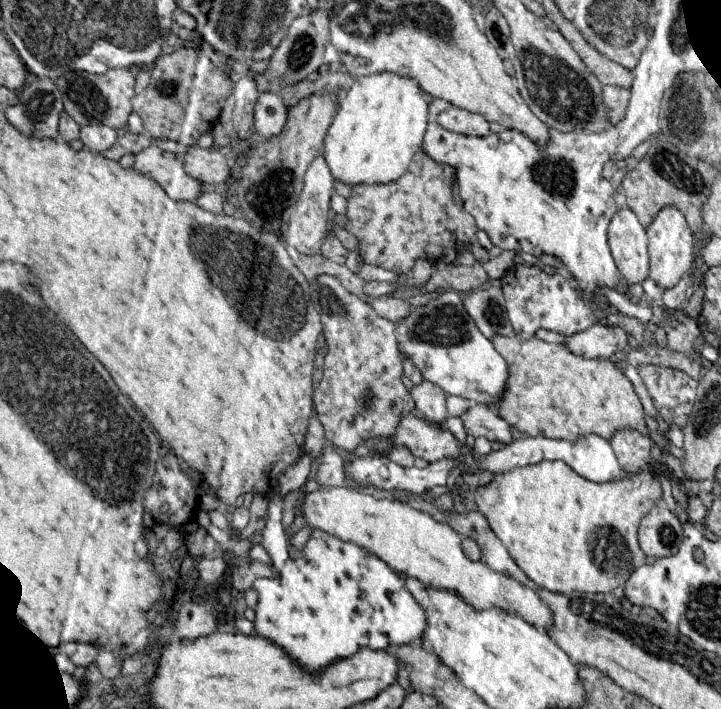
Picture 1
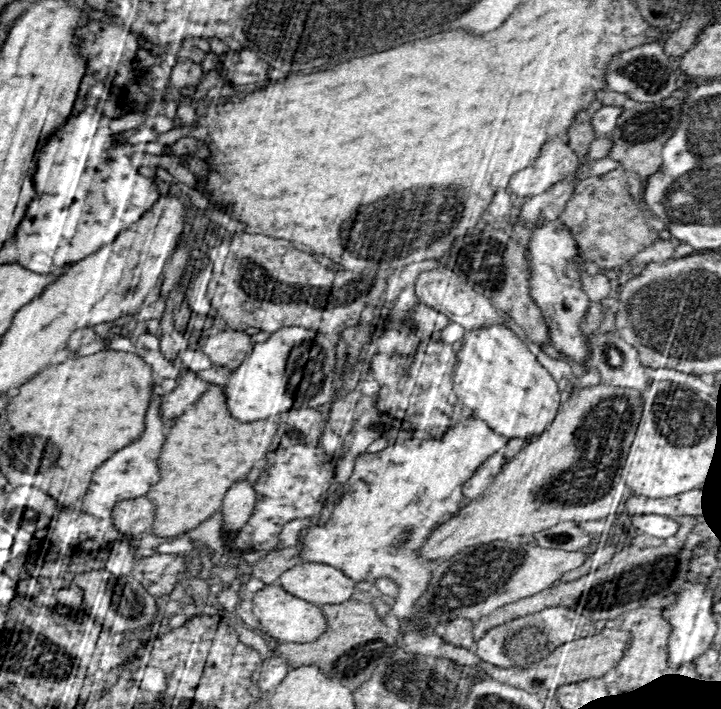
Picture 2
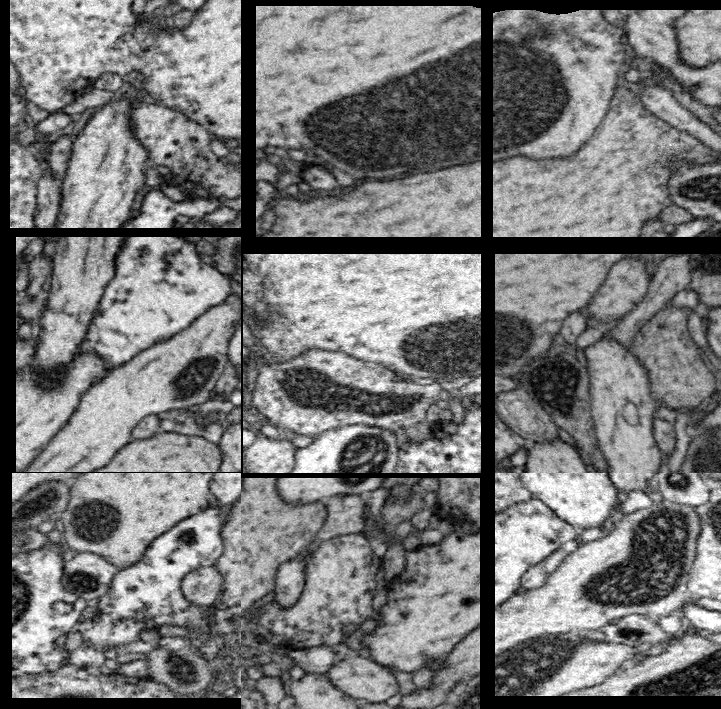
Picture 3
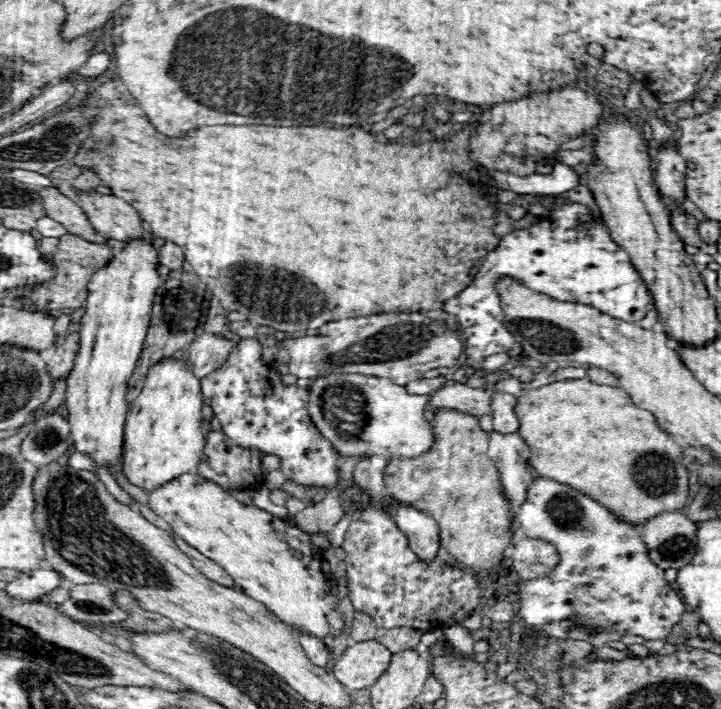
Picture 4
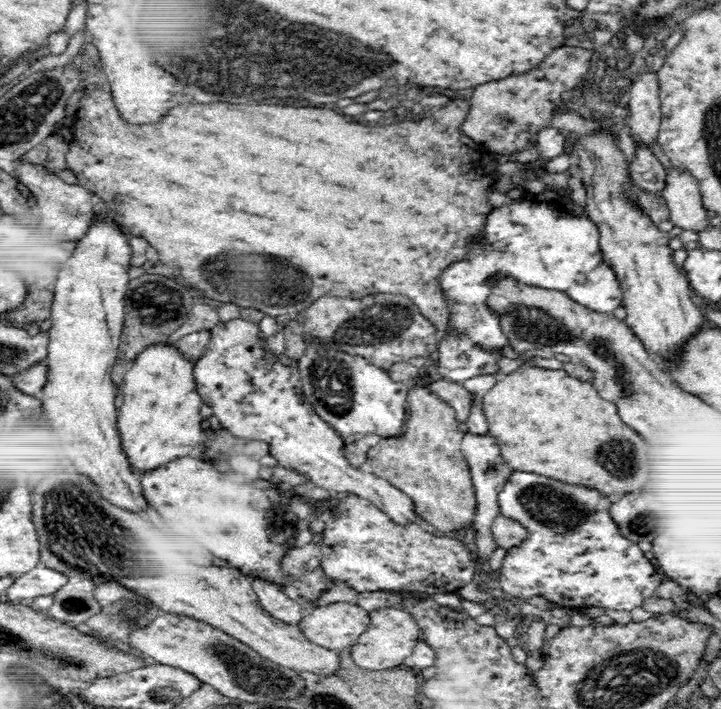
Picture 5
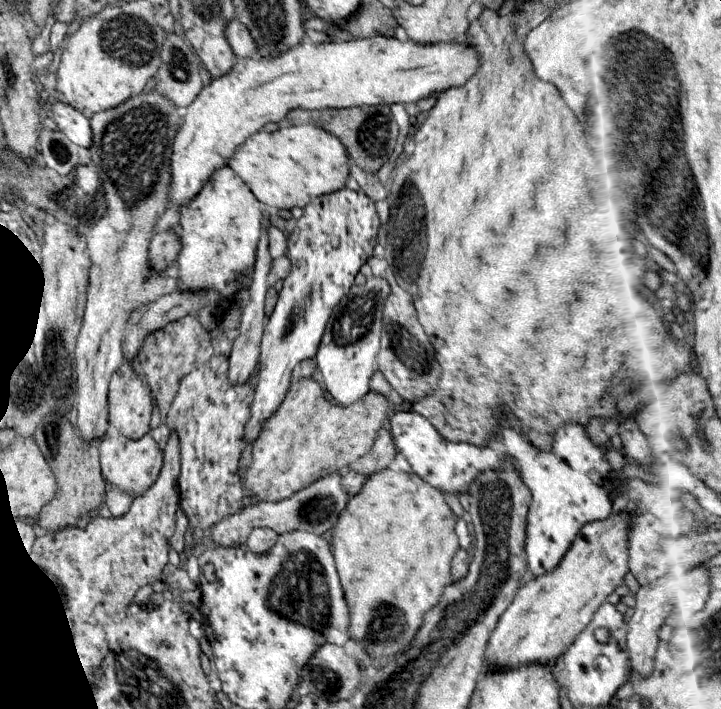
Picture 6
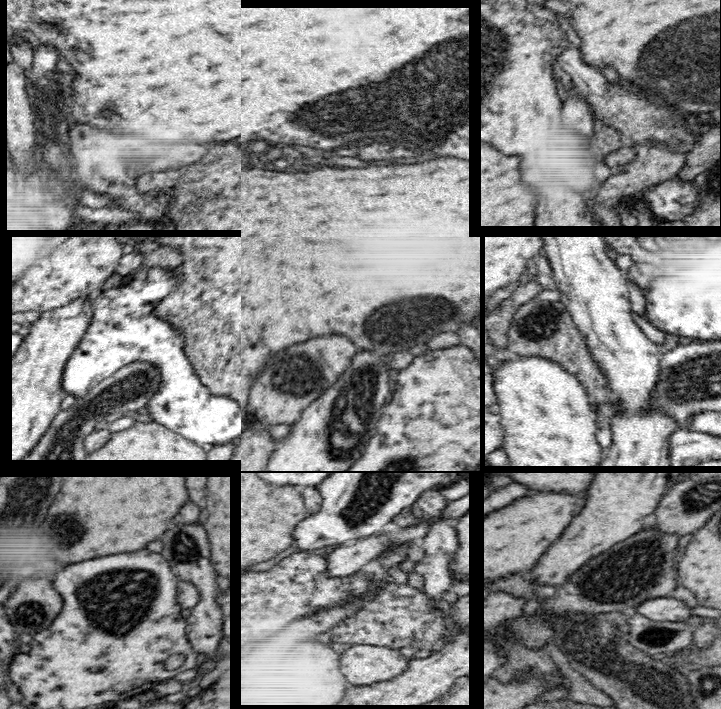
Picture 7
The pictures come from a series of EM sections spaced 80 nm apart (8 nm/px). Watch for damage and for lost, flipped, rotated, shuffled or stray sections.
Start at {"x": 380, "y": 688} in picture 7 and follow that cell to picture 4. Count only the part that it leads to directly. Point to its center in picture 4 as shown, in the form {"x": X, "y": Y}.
{"x": 88, "y": 536}

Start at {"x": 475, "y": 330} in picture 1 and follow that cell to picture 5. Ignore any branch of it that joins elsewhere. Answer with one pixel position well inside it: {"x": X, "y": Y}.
{"x": 348, "y": 392}

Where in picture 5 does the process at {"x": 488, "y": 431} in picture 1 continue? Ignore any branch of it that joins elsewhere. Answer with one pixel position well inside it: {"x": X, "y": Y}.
{"x": 488, "y": 474}

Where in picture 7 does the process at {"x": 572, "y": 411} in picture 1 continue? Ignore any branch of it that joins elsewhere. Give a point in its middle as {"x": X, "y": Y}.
{"x": 249, "y": 521}

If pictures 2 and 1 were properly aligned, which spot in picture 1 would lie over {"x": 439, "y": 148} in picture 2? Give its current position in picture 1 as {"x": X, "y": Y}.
{"x": 176, "y": 280}

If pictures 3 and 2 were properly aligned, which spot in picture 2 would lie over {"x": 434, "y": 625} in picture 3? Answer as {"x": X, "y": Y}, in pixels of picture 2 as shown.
{"x": 390, "y": 525}

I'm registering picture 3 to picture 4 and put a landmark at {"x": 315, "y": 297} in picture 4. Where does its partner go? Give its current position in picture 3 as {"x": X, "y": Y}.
{"x": 408, "y": 345}

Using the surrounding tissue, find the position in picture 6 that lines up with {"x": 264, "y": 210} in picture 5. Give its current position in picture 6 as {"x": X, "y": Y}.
{"x": 470, "y": 211}

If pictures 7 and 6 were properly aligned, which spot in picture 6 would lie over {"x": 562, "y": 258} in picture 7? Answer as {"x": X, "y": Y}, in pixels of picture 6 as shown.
{"x": 430, "y": 85}

